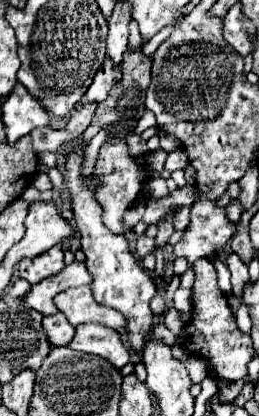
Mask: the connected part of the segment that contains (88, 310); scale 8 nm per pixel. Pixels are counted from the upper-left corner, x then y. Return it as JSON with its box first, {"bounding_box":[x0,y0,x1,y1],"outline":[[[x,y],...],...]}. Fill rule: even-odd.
{"bounding_box":[54,285,126,333],"outline":[[[88,285],[66,289],[64,293],[56,295],[54,299],[56,307],[68,317],[68,321],[76,327],[82,323],[98,323],[104,327],[110,327],[118,333],[124,333],[126,321],[122,315],[110,307],[102,307],[98,301],[94,301],[94,295]]]}

